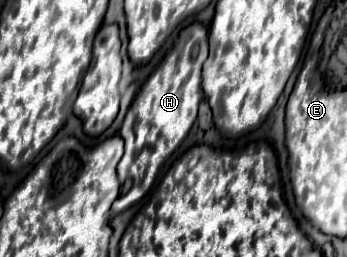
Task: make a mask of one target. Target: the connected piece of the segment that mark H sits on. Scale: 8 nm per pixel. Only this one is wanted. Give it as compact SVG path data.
M194 21L180 31L168 55L162 59L158 69L148 77L148 81L134 97L120 129L126 147L116 169L120 179L120 195L112 203L112 215L118 215L120 211L128 209L148 193L162 163L188 135L192 123L196 121L198 103L202 99L200 69L206 55L208 55L208 29L202 23Z

